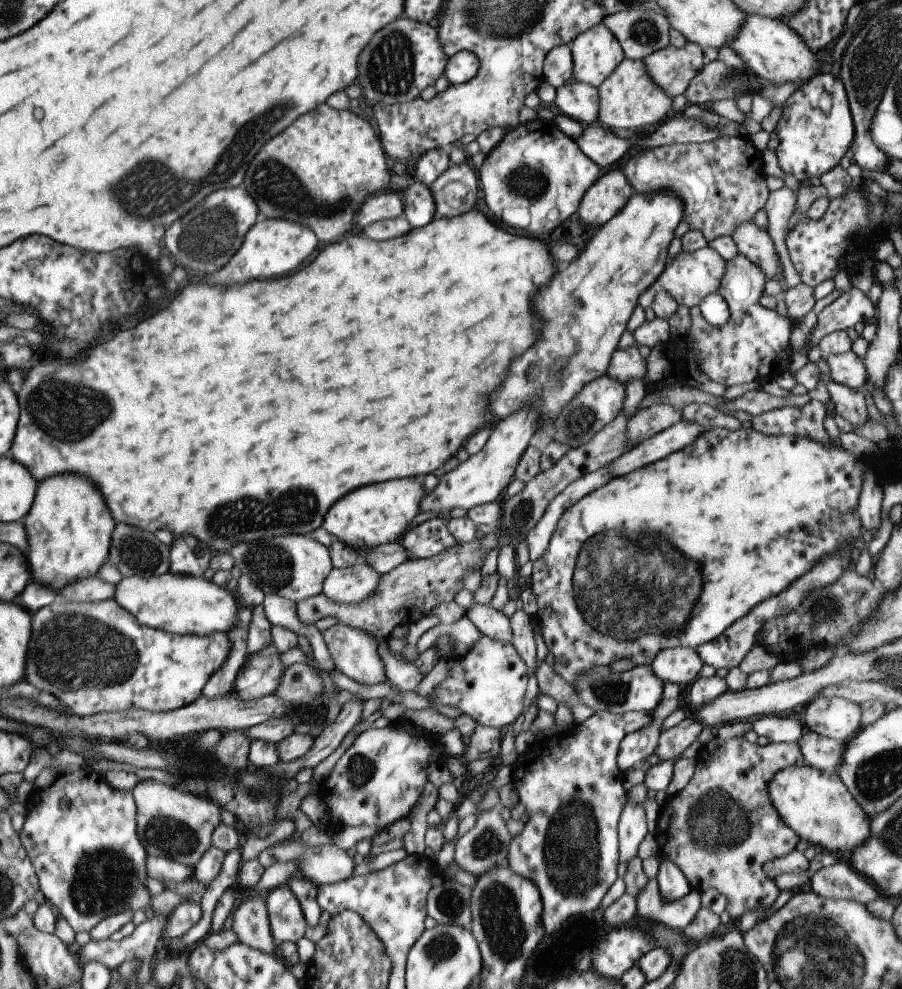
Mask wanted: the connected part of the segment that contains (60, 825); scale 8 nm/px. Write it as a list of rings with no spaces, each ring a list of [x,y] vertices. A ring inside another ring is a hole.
[[[86,765],[82,769],[74,772],[58,773],[54,782],[47,788],[35,789],[29,796],[26,807],[25,823],[22,827],[22,832],[19,832],[20,840],[22,840],[22,844],[32,861],[36,876],[39,878],[40,890],[43,892],[45,900],[51,902],[58,908],[61,916],[70,924],[75,933],[89,933],[94,926],[110,914],[120,914],[124,910],[130,910],[133,913],[136,910],[142,910],[144,912],[148,908],[148,904],[151,904],[152,900],[152,895],[146,888],[146,882],[149,877],[148,872],[146,872],[146,858],[148,858],[148,855],[144,846],[142,846],[138,831],[136,830],[136,803],[134,802],[131,790],[123,791],[112,788],[108,784],[105,775]]]

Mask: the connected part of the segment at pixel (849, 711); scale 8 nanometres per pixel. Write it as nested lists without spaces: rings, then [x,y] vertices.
[[[815,697],[806,705],[804,722],[807,730],[843,744],[863,727],[860,705],[842,697]]]

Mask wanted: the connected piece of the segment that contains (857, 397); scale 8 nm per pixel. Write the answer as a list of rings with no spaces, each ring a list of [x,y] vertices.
[[[822,373],[821,381],[825,383],[828,394],[830,394],[835,412],[842,418],[846,418],[854,429],[864,426],[869,417],[864,394],[860,389],[854,390],[849,386],[834,382],[830,373]]]

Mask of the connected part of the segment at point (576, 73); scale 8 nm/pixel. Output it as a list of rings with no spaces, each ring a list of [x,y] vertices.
[[[597,24],[570,44],[573,80],[598,88],[625,57],[622,45],[605,24]]]

